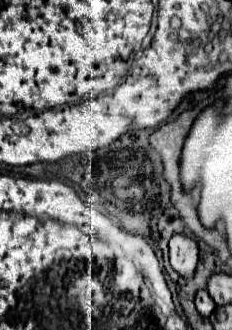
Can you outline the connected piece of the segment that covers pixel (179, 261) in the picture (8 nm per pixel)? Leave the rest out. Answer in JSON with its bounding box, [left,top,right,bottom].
[170,235,198,277]

